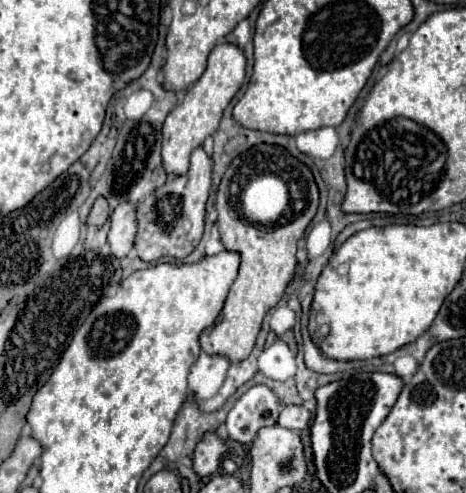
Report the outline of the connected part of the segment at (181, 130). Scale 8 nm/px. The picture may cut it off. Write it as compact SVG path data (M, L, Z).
M221 43L217 45L209 59L203 75L199 81L187 89L185 99L181 105L177 105L165 119L163 123L163 149L161 149L161 159L163 159L163 169L169 175L185 175L189 169L189 155L193 149L201 147L203 141L213 135L219 127L223 109L229 105L229 101L235 97L239 91L243 79L245 79L245 55L239 47Z

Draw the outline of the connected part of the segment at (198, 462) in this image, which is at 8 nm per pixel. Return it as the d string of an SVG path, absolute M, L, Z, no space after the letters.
M207 433L193 451L193 457L191 457L193 471L199 477L209 477L217 473L221 465L221 457L225 453L227 453L227 445L215 433Z

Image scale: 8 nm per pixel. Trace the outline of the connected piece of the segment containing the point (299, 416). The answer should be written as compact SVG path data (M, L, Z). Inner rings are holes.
M287 405L281 409L277 425L291 431L301 431L309 425L309 419L311 419L311 413L303 405Z

